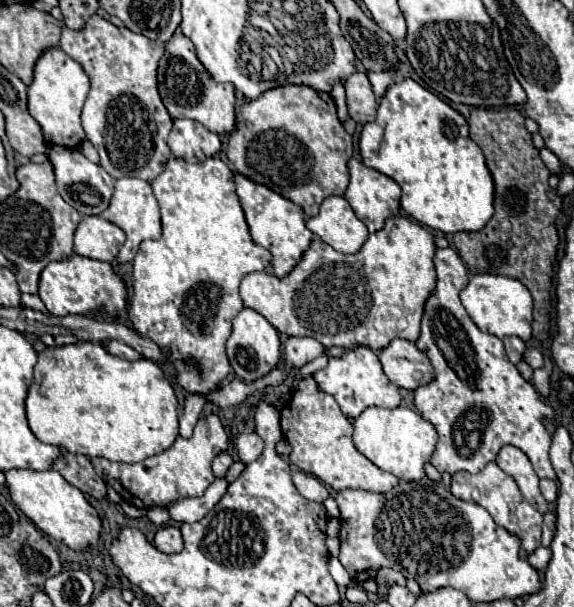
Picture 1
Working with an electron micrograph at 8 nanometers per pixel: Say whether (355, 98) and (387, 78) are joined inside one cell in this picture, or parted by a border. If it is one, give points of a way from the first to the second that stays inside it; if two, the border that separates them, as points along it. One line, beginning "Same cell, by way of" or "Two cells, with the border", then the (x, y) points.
Two cells, with the border (367, 73), (374, 94), (377, 96), (378, 100)

